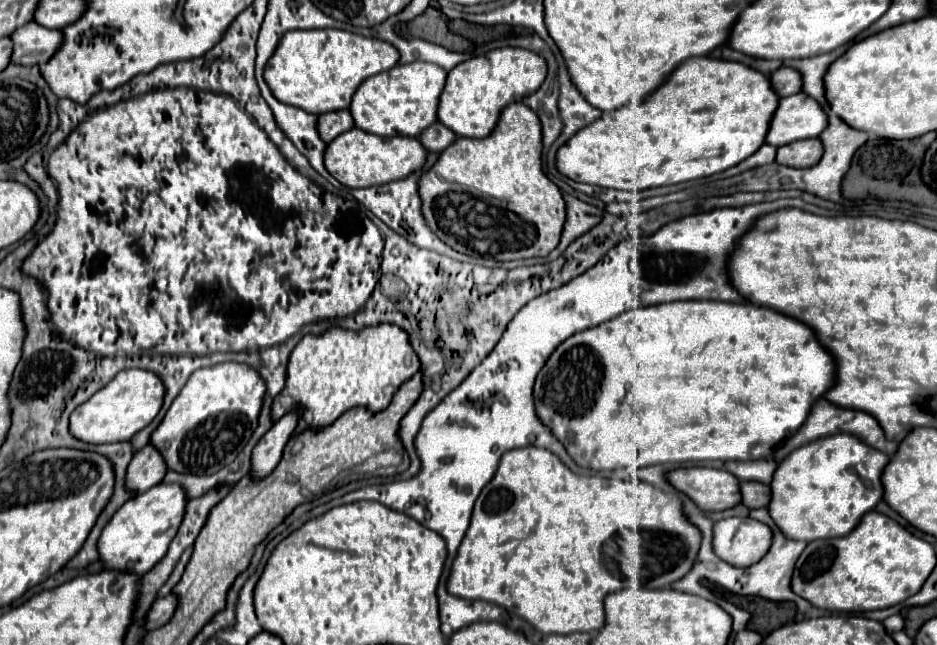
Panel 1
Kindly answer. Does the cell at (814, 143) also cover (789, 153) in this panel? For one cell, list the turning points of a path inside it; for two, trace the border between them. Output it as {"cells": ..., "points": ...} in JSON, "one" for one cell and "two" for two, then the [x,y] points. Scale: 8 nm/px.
{"cells":"one","points":[[801,151]]}

